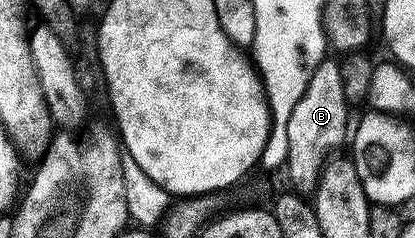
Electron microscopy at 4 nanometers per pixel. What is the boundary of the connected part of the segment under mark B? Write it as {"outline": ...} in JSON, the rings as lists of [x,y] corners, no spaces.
{"outline":[[[332,57],[323,59],[318,65],[318,69],[314,69],[314,73],[310,77],[310,85],[306,85],[306,93],[302,93],[302,97],[298,97],[298,105],[294,105],[294,113],[290,113],[290,121],[286,127],[286,137],[288,138],[286,172],[288,171],[288,179],[296,186],[293,188],[297,192],[315,192],[316,182],[320,178],[320,168],[330,153],[328,147],[342,142],[343,139],[345,142],[346,136],[349,134],[348,111],[350,111],[350,105],[346,101],[346,89],[342,89],[342,71],[343,66],[339,62],[335,63]]]}

